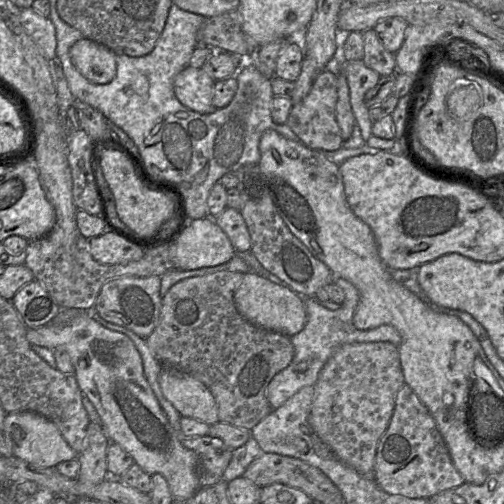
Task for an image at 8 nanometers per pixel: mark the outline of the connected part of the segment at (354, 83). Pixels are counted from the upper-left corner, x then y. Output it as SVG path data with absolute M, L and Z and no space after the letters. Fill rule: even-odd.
M362 60L346 62L344 73L349 87L349 97L356 125L359 126L364 142L372 136L373 121L365 105L365 93L374 87L381 75L365 66Z

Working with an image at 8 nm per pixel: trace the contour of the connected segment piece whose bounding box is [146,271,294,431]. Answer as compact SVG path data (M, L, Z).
M219 271L183 279L172 285L163 296L158 323L146 338L153 357L163 366L183 372L202 382L213 395L219 422L251 431L271 408L266 389L272 378L293 360L294 348L289 337L265 330L245 320L234 305L234 292L243 273Z

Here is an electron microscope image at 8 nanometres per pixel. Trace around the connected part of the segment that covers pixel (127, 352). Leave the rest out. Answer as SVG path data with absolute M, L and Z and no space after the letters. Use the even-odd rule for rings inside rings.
M82 312L81 314L75 316L71 321L63 325L46 324L42 327L35 329L27 328L26 338L31 345L46 347L51 350L54 350L56 348L62 348L68 353L71 363L74 367L74 376L77 380L78 386L82 391L83 395L88 398L88 400L92 403L97 413L99 414L101 418L101 426L108 438L110 439L111 443L118 444L123 450L130 454L134 459L135 463L148 475L152 476L154 474L161 474L168 482L169 489L173 497L173 501L191 498L201 488L197 473L197 455L195 454L195 452L183 447L181 440L182 438L186 437L182 437L180 432L177 432L172 428L166 414L161 408L154 392L152 391L151 387L149 386L145 378L141 356L133 342L126 335L121 334L119 332L114 332L100 325L93 318L92 312Z

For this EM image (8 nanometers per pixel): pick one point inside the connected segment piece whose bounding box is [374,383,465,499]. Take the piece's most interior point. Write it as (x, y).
(412, 460)

